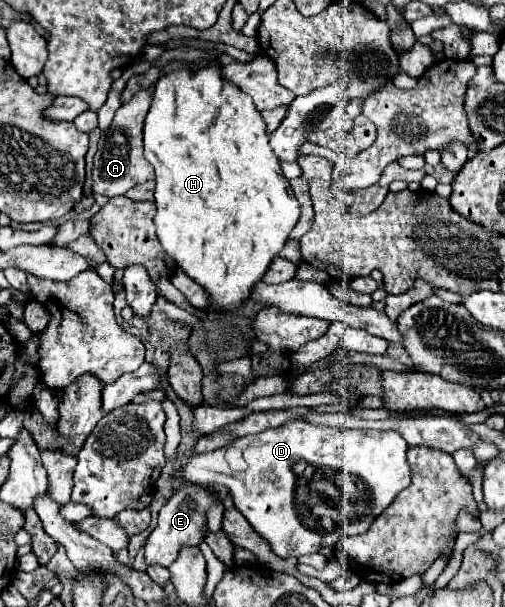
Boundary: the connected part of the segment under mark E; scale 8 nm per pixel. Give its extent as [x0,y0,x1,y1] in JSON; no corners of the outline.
[144,486,214,566]

